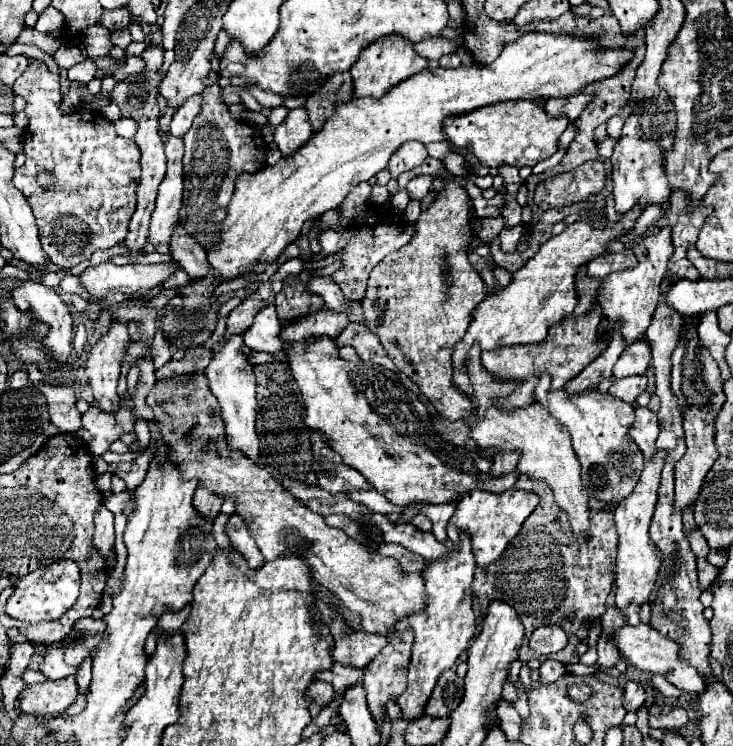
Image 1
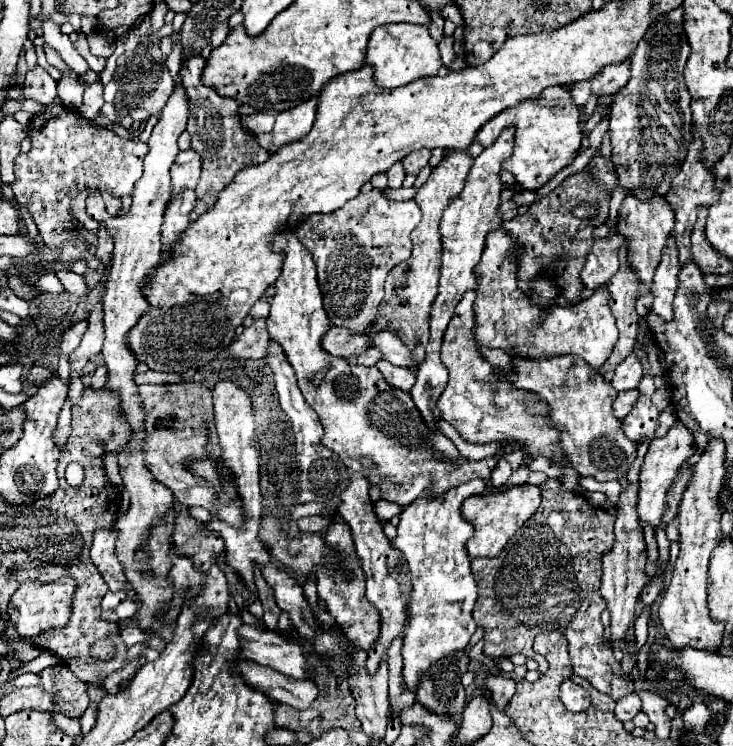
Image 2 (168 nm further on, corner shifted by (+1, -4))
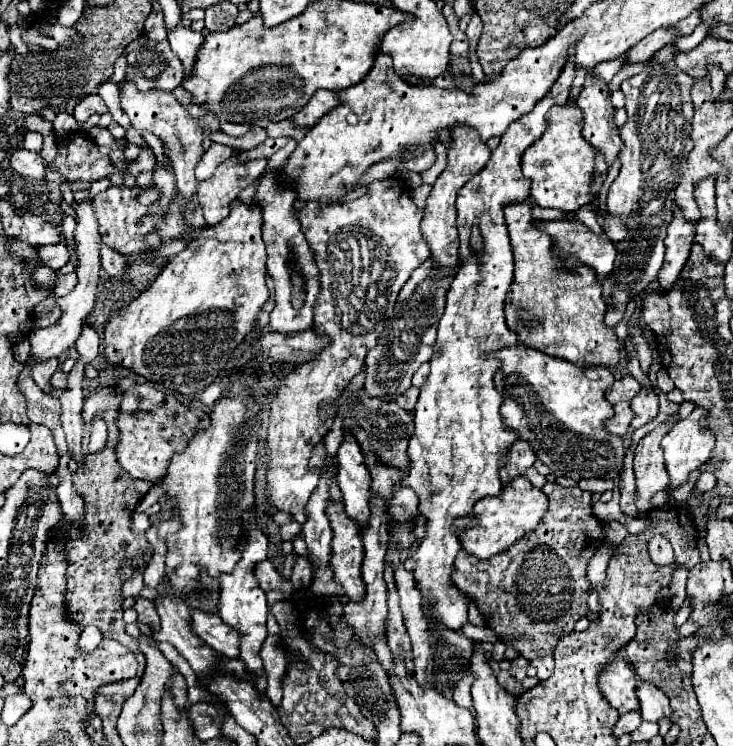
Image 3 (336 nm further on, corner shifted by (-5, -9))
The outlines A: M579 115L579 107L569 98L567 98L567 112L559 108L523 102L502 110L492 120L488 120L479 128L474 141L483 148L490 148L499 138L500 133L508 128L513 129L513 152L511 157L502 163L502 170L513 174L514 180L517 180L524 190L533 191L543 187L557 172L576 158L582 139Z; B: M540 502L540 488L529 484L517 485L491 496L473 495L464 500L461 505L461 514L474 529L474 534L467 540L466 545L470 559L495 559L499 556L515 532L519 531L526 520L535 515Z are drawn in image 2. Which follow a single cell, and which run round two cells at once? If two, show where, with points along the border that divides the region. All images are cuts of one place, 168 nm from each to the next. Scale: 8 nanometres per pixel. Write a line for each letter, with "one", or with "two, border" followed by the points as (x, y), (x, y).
A: one
B: one

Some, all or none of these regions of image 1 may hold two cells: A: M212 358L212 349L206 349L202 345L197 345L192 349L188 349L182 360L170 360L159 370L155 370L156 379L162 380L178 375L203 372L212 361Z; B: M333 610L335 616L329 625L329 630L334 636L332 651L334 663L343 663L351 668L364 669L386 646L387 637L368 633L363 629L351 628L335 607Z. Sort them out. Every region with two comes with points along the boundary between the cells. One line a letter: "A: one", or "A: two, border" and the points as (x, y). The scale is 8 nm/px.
A: one
B: one

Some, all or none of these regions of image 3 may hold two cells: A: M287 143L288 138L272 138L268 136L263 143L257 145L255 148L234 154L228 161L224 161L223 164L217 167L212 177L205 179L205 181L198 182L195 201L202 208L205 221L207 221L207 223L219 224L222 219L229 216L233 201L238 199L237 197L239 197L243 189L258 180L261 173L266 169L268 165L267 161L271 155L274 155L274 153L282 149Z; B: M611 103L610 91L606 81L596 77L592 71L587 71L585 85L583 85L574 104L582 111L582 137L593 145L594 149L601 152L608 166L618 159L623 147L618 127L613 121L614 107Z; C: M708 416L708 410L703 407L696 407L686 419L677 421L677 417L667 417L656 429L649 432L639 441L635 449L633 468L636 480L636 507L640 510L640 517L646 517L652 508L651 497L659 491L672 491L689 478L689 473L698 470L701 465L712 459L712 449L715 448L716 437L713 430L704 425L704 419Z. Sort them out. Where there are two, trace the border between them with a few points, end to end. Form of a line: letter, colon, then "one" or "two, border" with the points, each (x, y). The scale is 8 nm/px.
A: two, border (239, 152), (237, 158), (243, 163), (248, 159), (260, 157), (267, 159)
B: one
C: two, border (678, 421), (660, 441), (664, 465), (671, 481), (670, 490)

